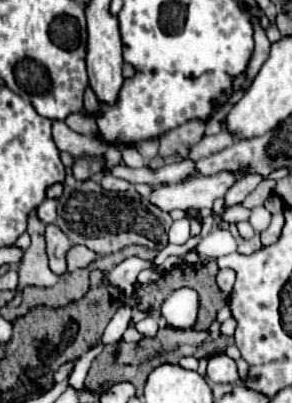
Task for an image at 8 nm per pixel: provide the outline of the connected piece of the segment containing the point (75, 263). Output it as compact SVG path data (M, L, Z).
M74 246L68 252L68 270L78 270L82 266L88 266L92 260L96 258L96 254L92 254L92 250L88 250L86 246Z

